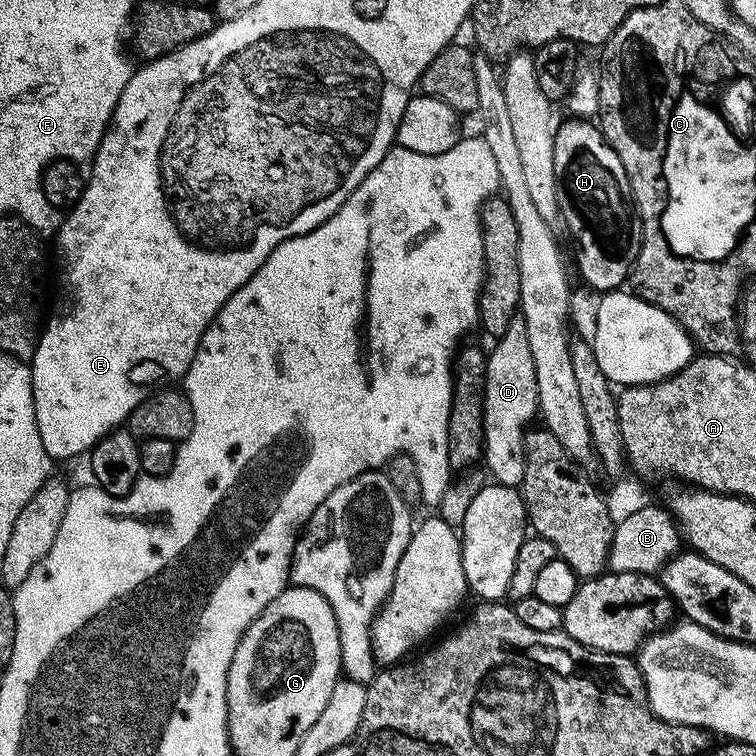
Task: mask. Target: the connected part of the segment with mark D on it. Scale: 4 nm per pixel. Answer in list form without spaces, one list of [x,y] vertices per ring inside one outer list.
[[[517,319],[510,322],[510,330],[495,341],[496,344],[487,353],[486,374],[484,375],[484,455],[483,463],[488,463],[488,472],[493,481],[516,488],[524,477],[524,434],[526,429],[537,419],[538,390],[534,374],[534,354],[530,354],[530,338],[526,338],[524,321]]]

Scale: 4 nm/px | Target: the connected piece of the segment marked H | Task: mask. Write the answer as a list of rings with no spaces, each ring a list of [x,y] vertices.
[[[568,118],[556,129],[554,178],[558,182],[563,227],[568,227],[577,244],[572,252],[577,274],[596,294],[619,289],[623,285],[620,283],[631,277],[640,253],[640,218],[622,158],[614,154],[595,123],[584,118]]]

